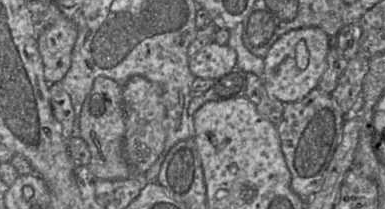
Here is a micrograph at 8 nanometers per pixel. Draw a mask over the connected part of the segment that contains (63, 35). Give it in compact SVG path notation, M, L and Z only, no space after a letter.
M62 16L38 36L38 50L49 84L60 82L71 65L71 54L78 35L76 24Z

